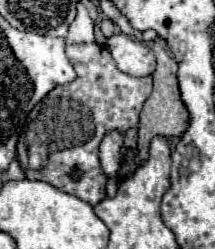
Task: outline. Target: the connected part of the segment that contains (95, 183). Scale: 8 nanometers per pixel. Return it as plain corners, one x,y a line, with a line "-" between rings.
68,44
66,54
76,70
76,80
56,86
28,114
26,128
18,142
18,162
28,180
48,182
96,206
106,198
106,182
98,160
102,138
112,132
126,132
138,124
138,114
152,92
152,76
134,78
120,72
106,46

